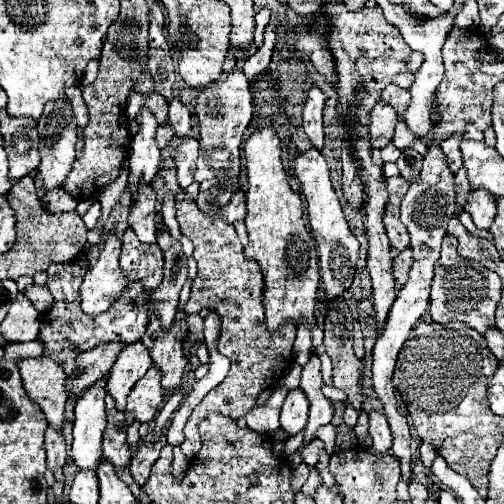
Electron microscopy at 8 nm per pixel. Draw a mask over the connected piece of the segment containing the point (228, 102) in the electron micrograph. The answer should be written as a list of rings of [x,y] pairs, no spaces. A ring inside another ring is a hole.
[[[235,70],[233,74],[227,76],[223,82],[209,84],[203,94],[197,96],[197,106],[195,106],[195,116],[199,120],[199,130],[201,130],[201,154],[197,158],[197,172],[195,172],[195,182],[203,182],[209,178],[239,178],[239,160],[241,160],[241,142],[243,134],[251,122],[251,92],[249,92],[249,82],[241,70]]]

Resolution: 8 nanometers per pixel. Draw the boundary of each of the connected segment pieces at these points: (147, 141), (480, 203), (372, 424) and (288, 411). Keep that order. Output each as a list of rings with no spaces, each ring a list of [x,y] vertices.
[[[141,110],[137,114],[139,120],[139,132],[131,140],[131,154],[129,154],[129,182],[127,188],[131,192],[131,198],[135,198],[135,192],[141,182],[151,183],[159,171],[159,148],[155,144],[155,130],[157,120],[149,110]]]
[[[471,190],[465,210],[471,214],[477,228],[489,230],[495,220],[497,206],[495,206],[495,200],[491,200],[491,196],[485,190]]]
[[[369,412],[369,434],[373,438],[373,448],[377,454],[385,454],[391,448],[391,428],[387,424],[387,416],[383,412]]]
[[[299,388],[291,390],[281,408],[281,430],[287,436],[295,436],[297,432],[301,432],[307,424],[307,412],[309,412],[309,402],[305,394]]]

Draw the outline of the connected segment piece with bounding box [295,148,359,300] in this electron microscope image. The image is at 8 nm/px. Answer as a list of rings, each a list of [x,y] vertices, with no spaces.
[[[317,148],[299,152],[295,158],[295,174],[301,182],[301,192],[307,200],[311,236],[317,242],[317,250],[319,250],[319,268],[321,268],[323,288],[325,288],[327,300],[331,300],[335,296],[341,296],[353,282],[359,242],[349,230],[349,224],[345,220],[345,214],[337,200],[337,194],[331,186],[329,168],[327,168],[327,160],[323,158],[323,154]]]

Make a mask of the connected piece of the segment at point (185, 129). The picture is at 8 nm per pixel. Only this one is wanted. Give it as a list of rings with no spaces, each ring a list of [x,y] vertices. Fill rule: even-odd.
[[[179,98],[169,102],[169,124],[175,128],[175,136],[187,138],[191,132],[191,112]]]

